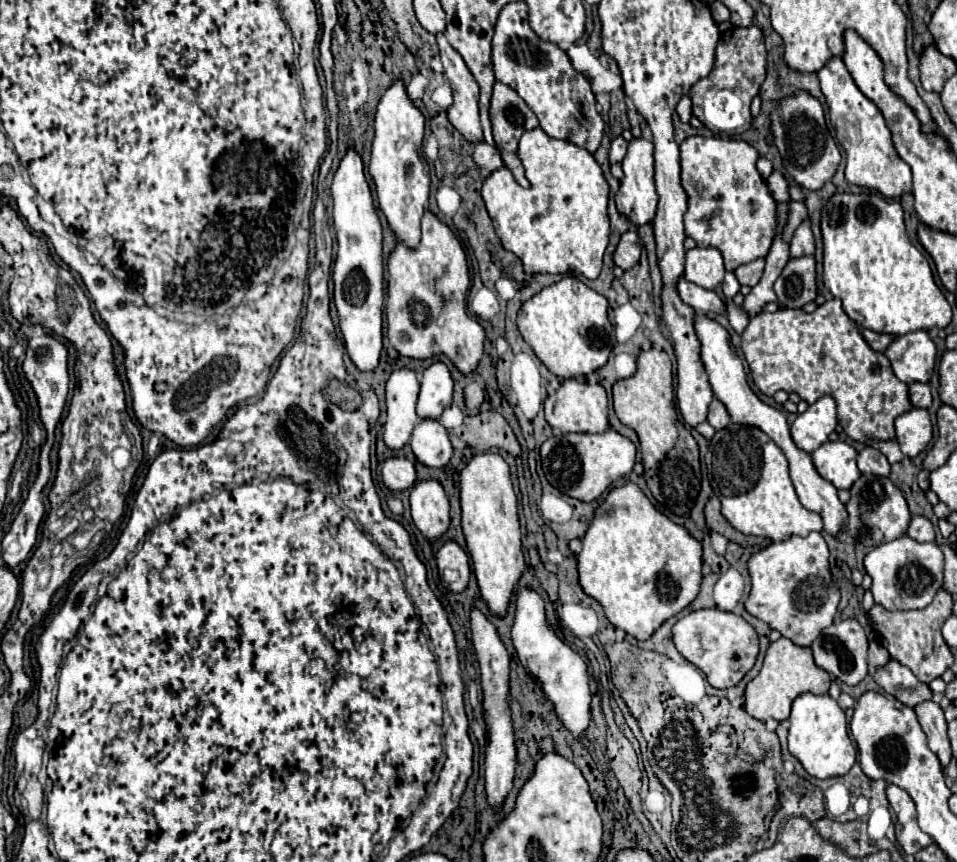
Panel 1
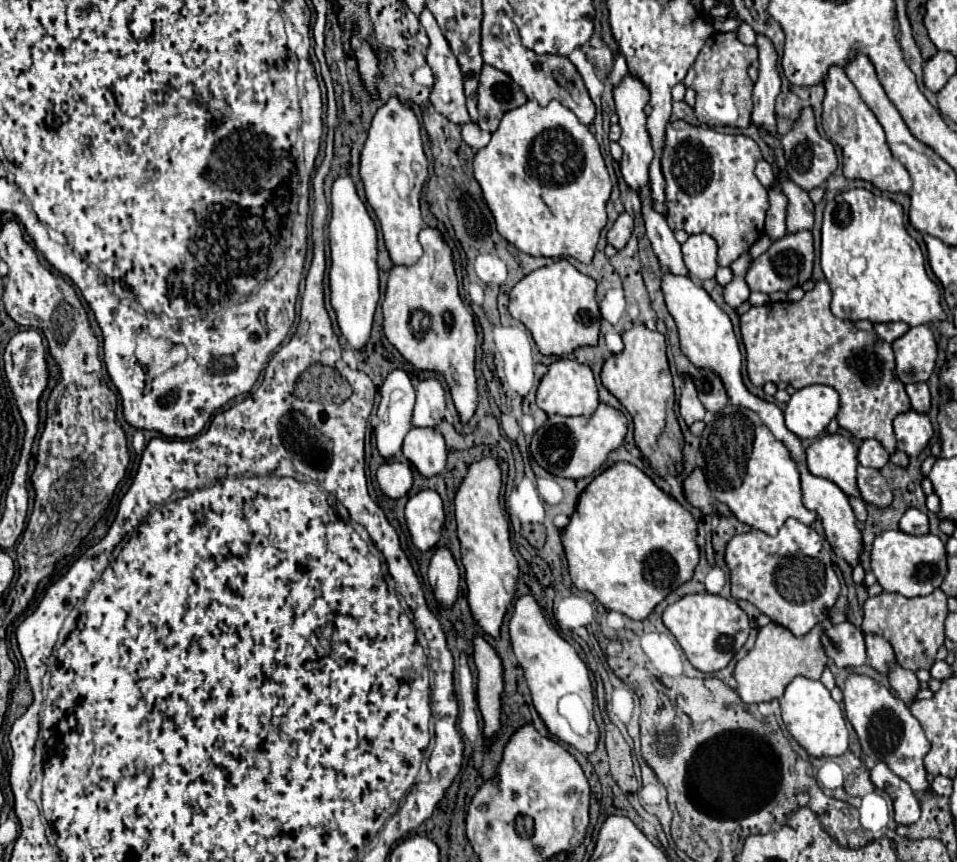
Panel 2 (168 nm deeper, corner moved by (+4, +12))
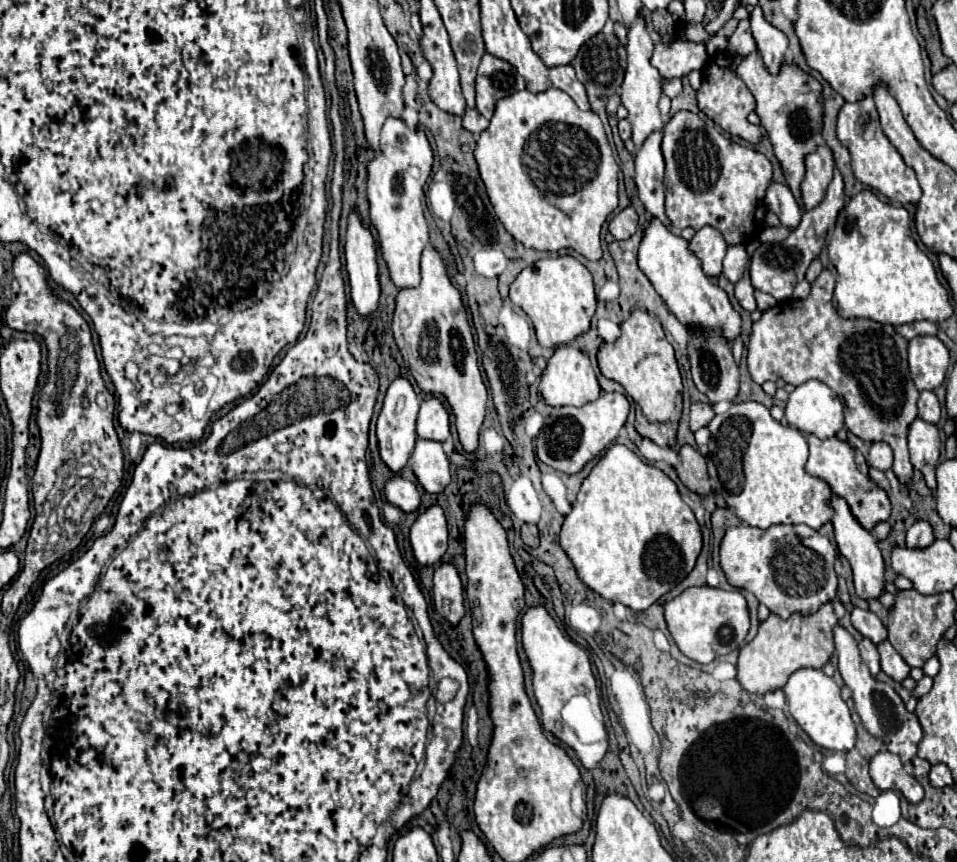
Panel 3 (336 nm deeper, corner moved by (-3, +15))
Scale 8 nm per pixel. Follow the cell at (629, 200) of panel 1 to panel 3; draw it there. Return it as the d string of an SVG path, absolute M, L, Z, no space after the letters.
M641 17L635 19L635 23L629 29L629 43L627 43L627 71L625 71L625 81L621 85L621 103L623 107L629 111L627 121L633 127L633 143L639 149L645 139L663 129L663 119L661 113L657 109L657 101L661 97L661 75L659 71L651 65L651 53L653 53L653 39L649 37L647 29L645 29L645 21Z

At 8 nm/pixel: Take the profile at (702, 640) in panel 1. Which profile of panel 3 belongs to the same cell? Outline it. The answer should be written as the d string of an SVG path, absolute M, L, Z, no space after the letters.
M709 585L689 587L679 597L665 603L665 621L667 621L667 627L669 627L675 643L679 645L679 649L689 659L693 659L697 663L711 663L717 657L723 657L731 651L737 651L749 633L749 609L747 609L745 597L739 591L723 591L723 589L709 587Z

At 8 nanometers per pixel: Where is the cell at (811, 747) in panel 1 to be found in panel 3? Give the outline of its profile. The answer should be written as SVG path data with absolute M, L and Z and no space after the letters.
M799 669L783 687L791 717L811 737L811 741L829 751L851 751L855 747L855 725L849 707L841 699L837 683L821 669Z

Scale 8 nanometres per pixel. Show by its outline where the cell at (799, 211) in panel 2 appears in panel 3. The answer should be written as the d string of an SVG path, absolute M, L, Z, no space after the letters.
M751 53L747 55L741 65L737 67L737 75L745 81L745 85L749 87L749 91L753 93L755 101L757 101L757 115L761 117L761 125L765 127L773 149L775 149L775 157L781 163L785 181L793 193L793 197L799 203L799 209L805 211L803 205L803 195L801 195L801 181L805 175L805 153L811 153L817 145L823 143L821 139L821 83L815 81L811 75L799 71L795 65L785 65L785 69L781 69L781 73L777 77L773 77L759 53Z

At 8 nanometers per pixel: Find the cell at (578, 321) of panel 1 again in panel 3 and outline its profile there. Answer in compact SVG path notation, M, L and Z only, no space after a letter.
M559 255L535 261L525 267L511 283L509 297L533 321L537 339L543 347L567 345L591 329L591 319L597 309L595 283L589 269L571 255Z

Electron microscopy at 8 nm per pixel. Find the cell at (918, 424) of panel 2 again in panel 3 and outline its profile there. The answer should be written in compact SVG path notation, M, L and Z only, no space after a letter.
M915 419L909 425L907 431L909 439L909 451L911 451L911 463L915 469L919 469L927 481L927 487L931 491L937 489L935 481L935 463L939 459L939 429L933 423L927 423L923 419Z

